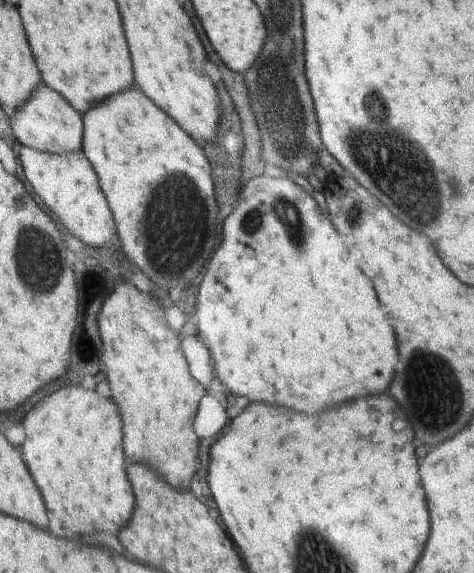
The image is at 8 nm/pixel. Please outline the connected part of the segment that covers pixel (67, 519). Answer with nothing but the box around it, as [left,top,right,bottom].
[24,386,134,536]

